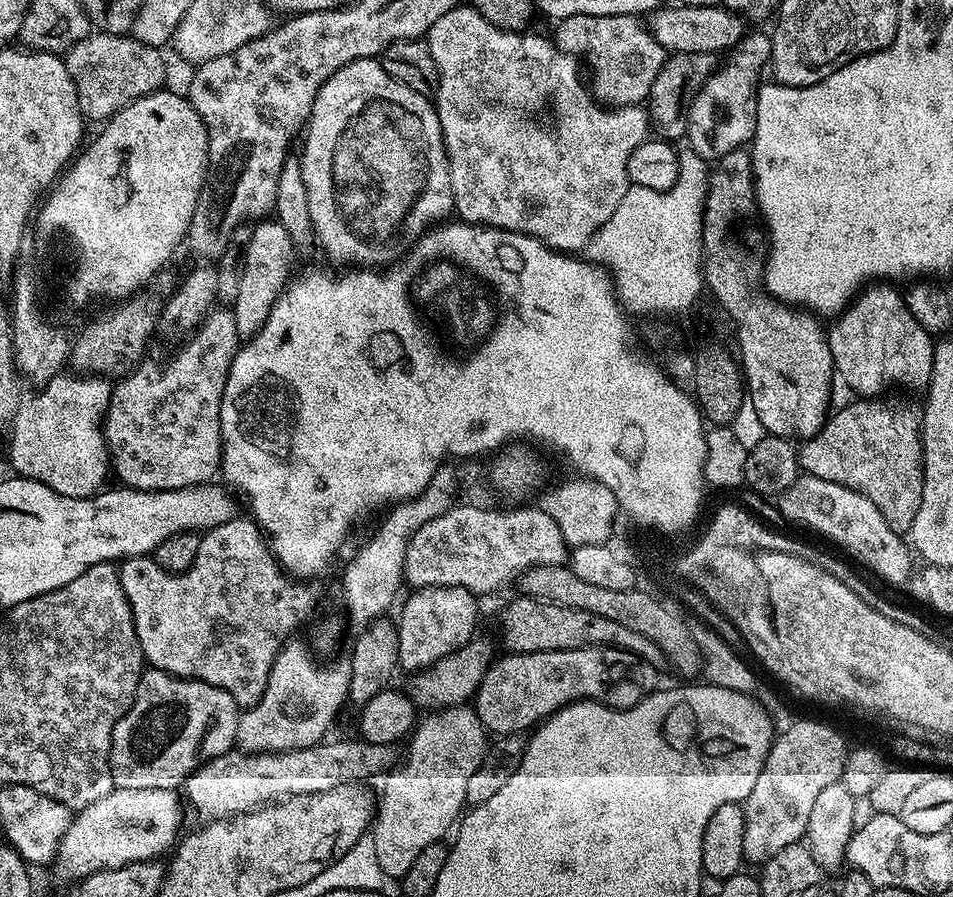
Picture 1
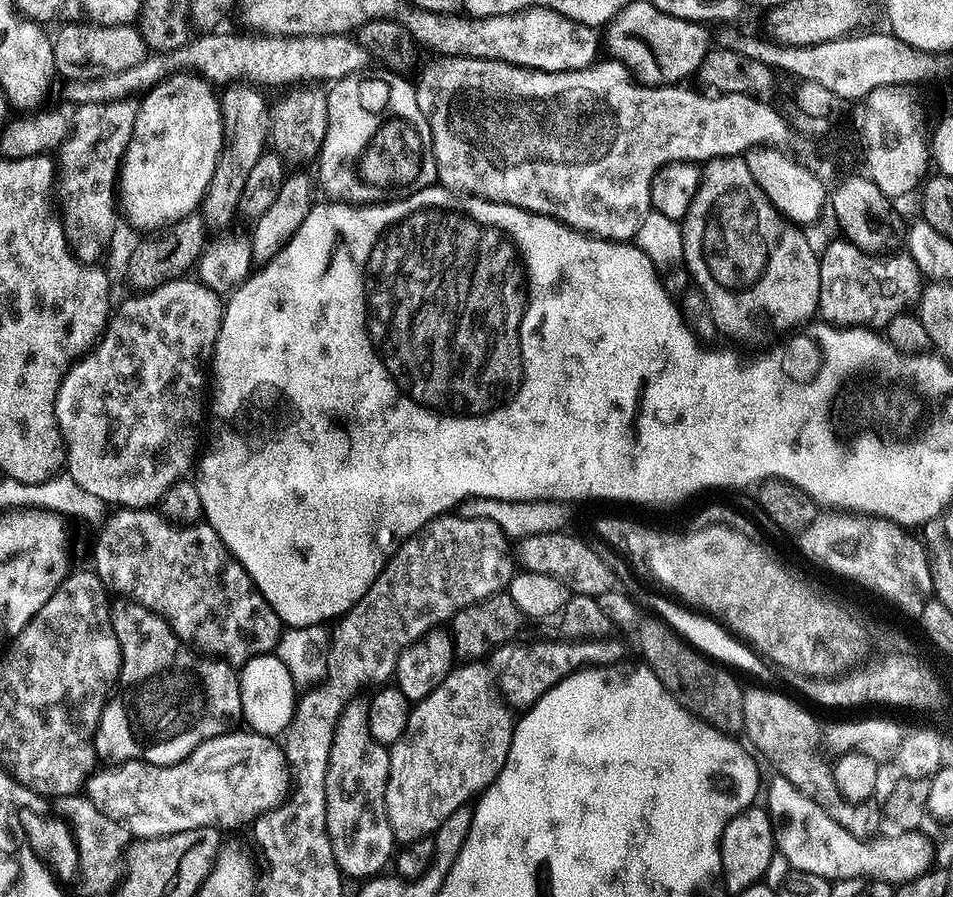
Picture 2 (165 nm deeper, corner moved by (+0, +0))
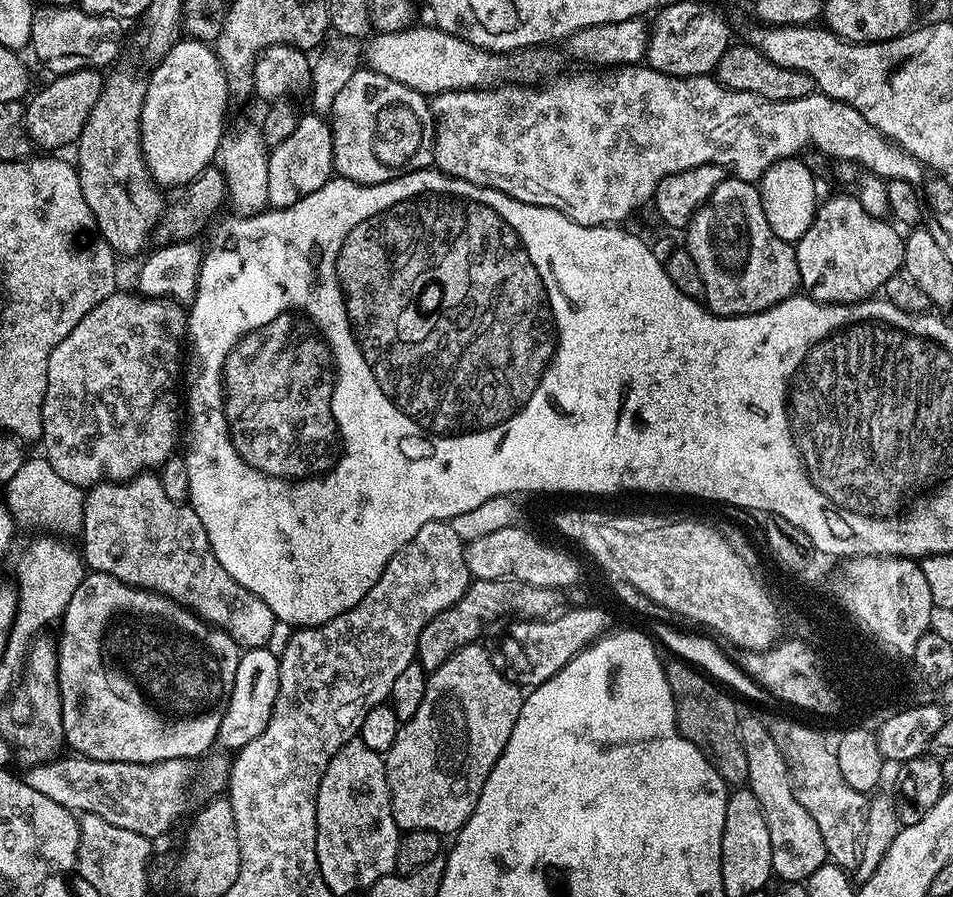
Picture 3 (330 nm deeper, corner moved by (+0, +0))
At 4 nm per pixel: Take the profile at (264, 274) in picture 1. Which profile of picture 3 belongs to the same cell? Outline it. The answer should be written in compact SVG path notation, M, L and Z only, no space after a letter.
M301 115L294 126L294 134L286 138L278 147L268 154L268 202L273 208L294 206L294 202L302 202L306 194L314 194L314 190L322 190L328 180L333 179L334 142L332 141L332 125L323 115Z

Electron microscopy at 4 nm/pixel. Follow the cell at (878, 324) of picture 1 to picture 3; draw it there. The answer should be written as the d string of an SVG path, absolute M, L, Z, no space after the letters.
M855 195L832 196L825 204L823 201L817 207L806 234L802 234L794 244L801 285L805 289L812 288L808 289L812 299L819 300L821 304L857 304L860 300L875 297L884 283L901 271L904 263L901 233L896 233L891 226L887 219L871 217Z

